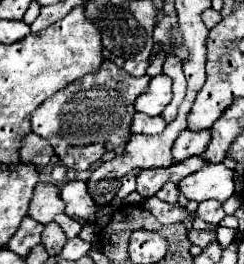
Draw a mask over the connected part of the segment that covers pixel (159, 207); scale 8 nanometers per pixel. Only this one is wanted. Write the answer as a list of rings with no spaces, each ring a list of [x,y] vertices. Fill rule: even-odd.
[[[149,197],[141,203],[149,213],[153,213],[163,225],[169,225],[169,223],[177,223],[177,221],[183,221],[185,217],[195,217],[193,213],[189,213],[187,209],[183,209],[181,205],[169,205],[165,201],[159,201],[157,197]]]

